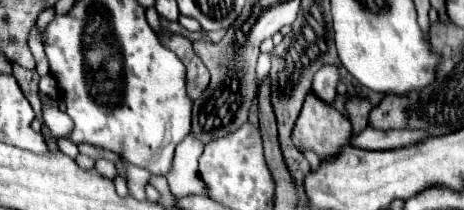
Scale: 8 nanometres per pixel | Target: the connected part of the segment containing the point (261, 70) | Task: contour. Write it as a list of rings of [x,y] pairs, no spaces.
[[[260,54],[256,66],[256,86],[260,86],[260,82],[268,76],[268,72],[270,72],[270,54]]]

